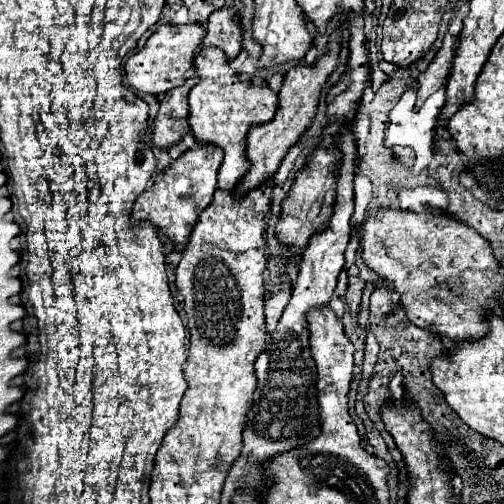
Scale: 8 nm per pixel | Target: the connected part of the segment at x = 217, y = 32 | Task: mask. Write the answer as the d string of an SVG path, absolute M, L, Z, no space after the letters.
M224 6L218 12L210 14L202 48L208 48L208 46L222 48L226 56L232 60L242 50L242 36L244 36L242 20L238 18L234 8Z

